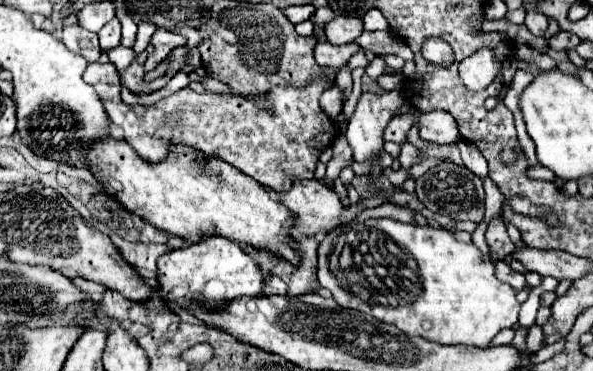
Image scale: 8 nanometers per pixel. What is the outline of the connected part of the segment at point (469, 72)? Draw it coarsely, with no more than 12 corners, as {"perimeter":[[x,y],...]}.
{"perimeter":[[481,49],[459,63],[463,83],[473,91],[497,75],[511,83],[517,59],[497,63],[493,51]]}

